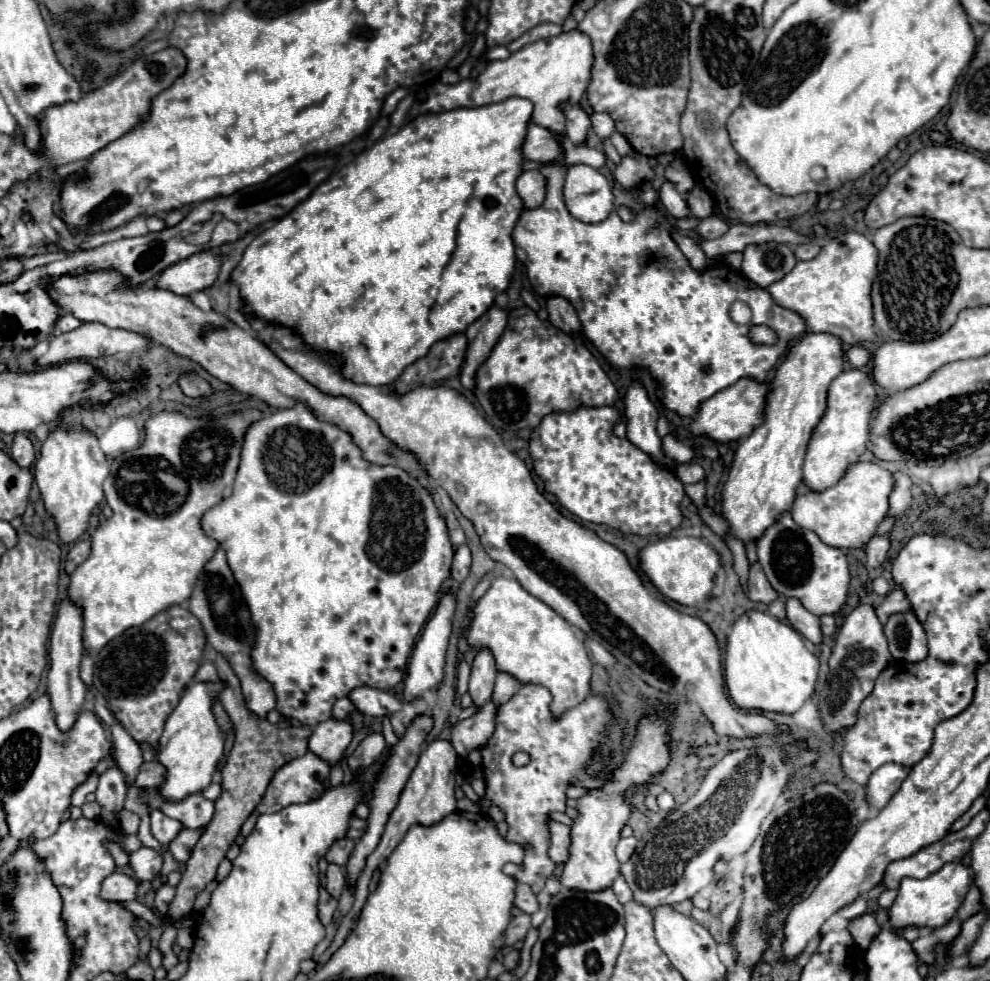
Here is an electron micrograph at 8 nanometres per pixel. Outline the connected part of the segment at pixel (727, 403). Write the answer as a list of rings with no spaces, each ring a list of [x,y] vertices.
[[[742,377],[734,385],[718,391],[714,397],[710,397],[698,411],[694,423],[692,423],[692,433],[694,435],[706,435],[714,441],[736,441],[748,437],[762,421],[764,421],[764,407],[768,401],[770,393],[770,383],[756,381],[752,377]]]

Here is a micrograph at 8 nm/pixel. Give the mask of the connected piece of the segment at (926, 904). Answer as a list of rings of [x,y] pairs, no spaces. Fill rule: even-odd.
[[[962,861],[946,863],[940,871],[932,873],[926,879],[910,879],[910,877],[902,879],[898,897],[894,905],[890,907],[890,927],[900,929],[906,925],[918,925],[918,927],[936,929],[936,927],[946,925],[956,915],[970,885],[972,885],[972,879],[970,879],[968,867]]]

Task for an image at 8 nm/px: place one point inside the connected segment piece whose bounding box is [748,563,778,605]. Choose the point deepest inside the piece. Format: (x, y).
(760, 590)

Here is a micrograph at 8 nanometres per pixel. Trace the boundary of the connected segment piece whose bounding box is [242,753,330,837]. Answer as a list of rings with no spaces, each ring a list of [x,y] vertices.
[[[306,753],[304,757],[298,757],[290,763],[286,763],[282,769],[278,769],[278,773],[272,777],[270,785],[268,785],[268,791],[262,799],[262,803],[254,809],[254,813],[246,819],[246,823],[242,825],[242,835],[248,837],[250,831],[254,829],[256,821],[260,815],[264,813],[276,813],[292,803],[306,803],[306,801],[312,801],[316,799],[318,795],[322,795],[328,787],[330,787],[330,781],[328,781],[328,775],[330,775],[330,765],[326,765],[322,759],[318,759],[314,753]]]

